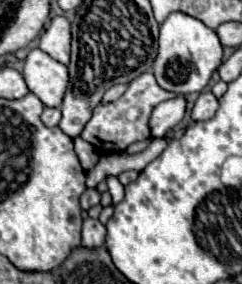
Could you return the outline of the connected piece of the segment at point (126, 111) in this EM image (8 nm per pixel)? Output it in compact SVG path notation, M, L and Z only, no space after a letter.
M142 73L140 77L136 77L128 91L112 101L112 103L106 103L106 105L98 105L92 113L92 119L86 123L84 131L80 133L80 137L84 141L88 141L96 151L100 151L100 143L106 143L106 145L112 145L112 149L116 151L124 151L130 143L136 143L136 141L146 141L150 139L150 113L152 109L170 99L170 97L176 97L174 93L166 93L156 81L154 81L154 75L152 73Z

